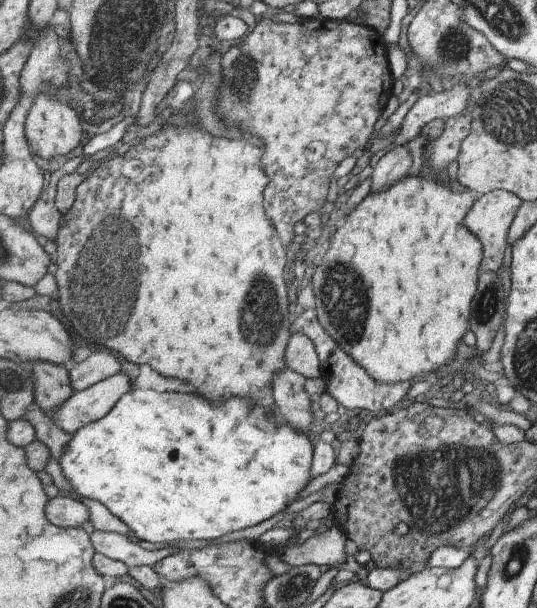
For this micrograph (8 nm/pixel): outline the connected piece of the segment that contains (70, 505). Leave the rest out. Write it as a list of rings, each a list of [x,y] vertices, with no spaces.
[[[62,493],[48,505],[48,515],[52,515],[52,523],[60,527],[82,528],[91,520],[91,509],[84,501]]]

